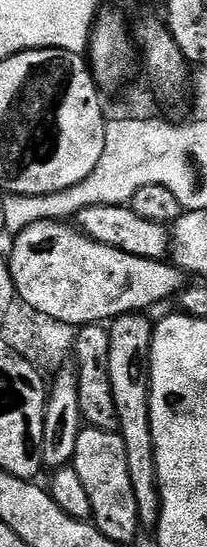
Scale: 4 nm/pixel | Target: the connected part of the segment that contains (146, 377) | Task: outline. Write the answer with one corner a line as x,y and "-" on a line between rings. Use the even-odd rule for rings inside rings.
140,314
118,316
111,321
108,337
110,338
110,390
114,394
118,431
126,446
126,466
130,470
130,486
134,486
134,498
140,511
140,522
145,529
155,529
160,522
160,483
156,477
156,459
154,458
154,434
150,426
150,394
152,378
152,329
151,323
144,321

